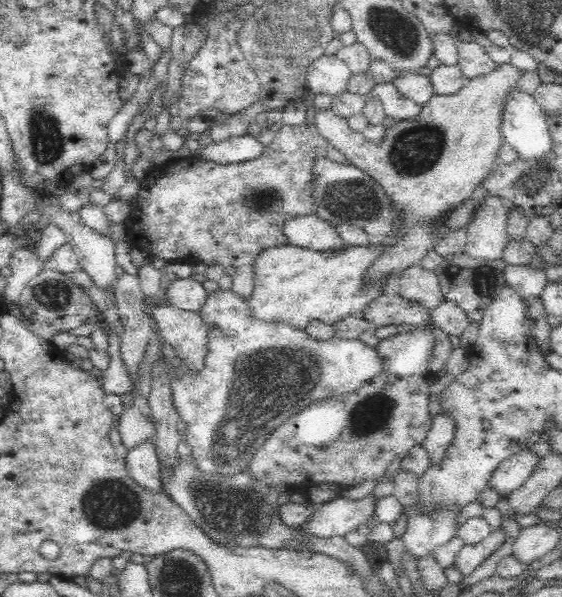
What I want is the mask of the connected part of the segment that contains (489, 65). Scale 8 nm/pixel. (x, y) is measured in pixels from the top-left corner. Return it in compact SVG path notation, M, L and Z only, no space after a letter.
M455 39L458 47L458 66L465 79L471 79L477 75L488 73L497 63L493 62L479 40L471 42L459 42Z

